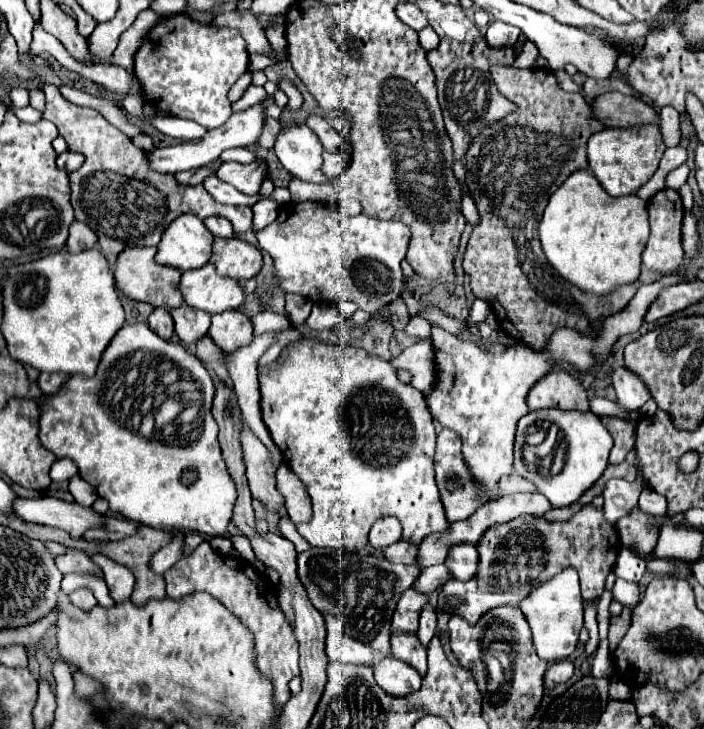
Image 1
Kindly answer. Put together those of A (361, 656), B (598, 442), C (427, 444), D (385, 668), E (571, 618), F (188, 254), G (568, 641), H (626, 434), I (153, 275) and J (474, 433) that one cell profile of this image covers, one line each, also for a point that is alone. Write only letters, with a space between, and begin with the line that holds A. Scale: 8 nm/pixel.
A
B
C
D
E G
F
H
I
J

